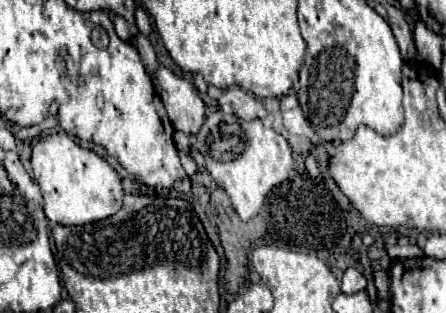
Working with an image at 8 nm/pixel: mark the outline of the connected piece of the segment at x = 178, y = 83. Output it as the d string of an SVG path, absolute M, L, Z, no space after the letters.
M160 64L156 68L154 88L162 98L168 118L176 130L182 130L186 134L194 134L200 130L206 106L198 96L196 86Z

